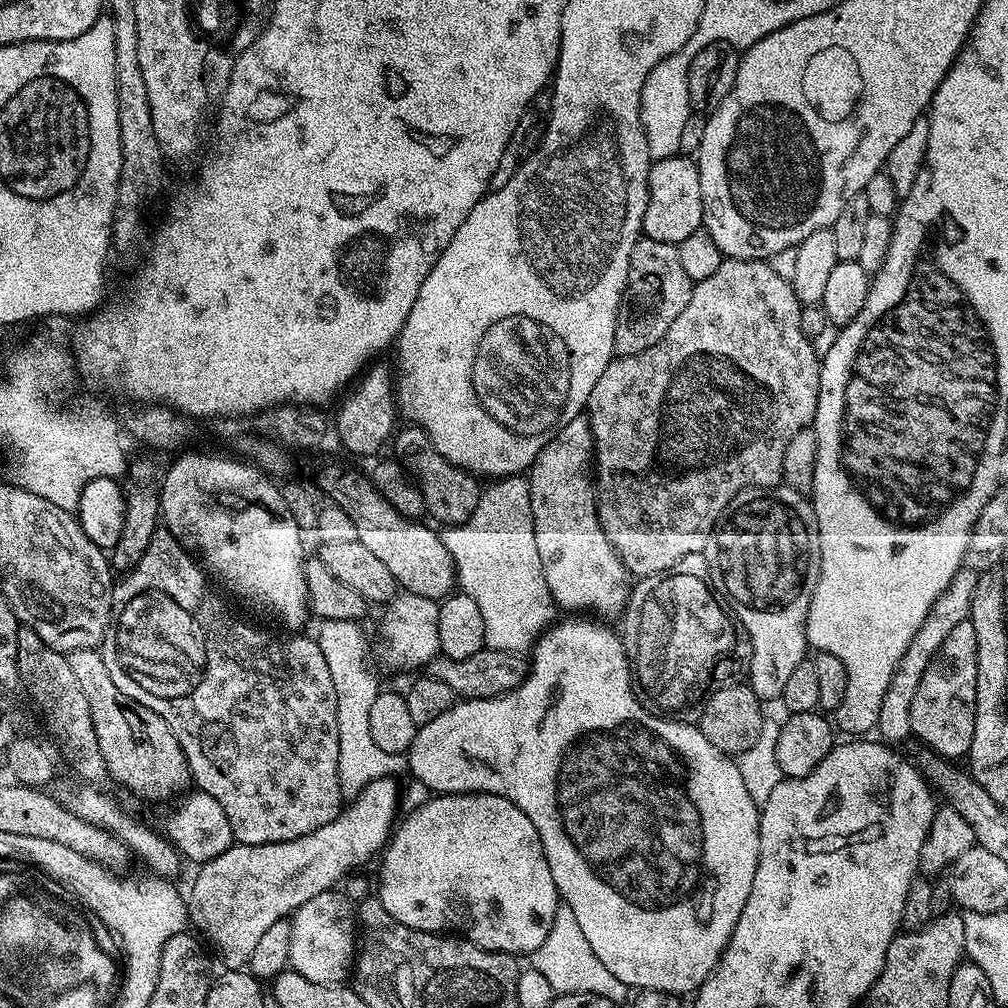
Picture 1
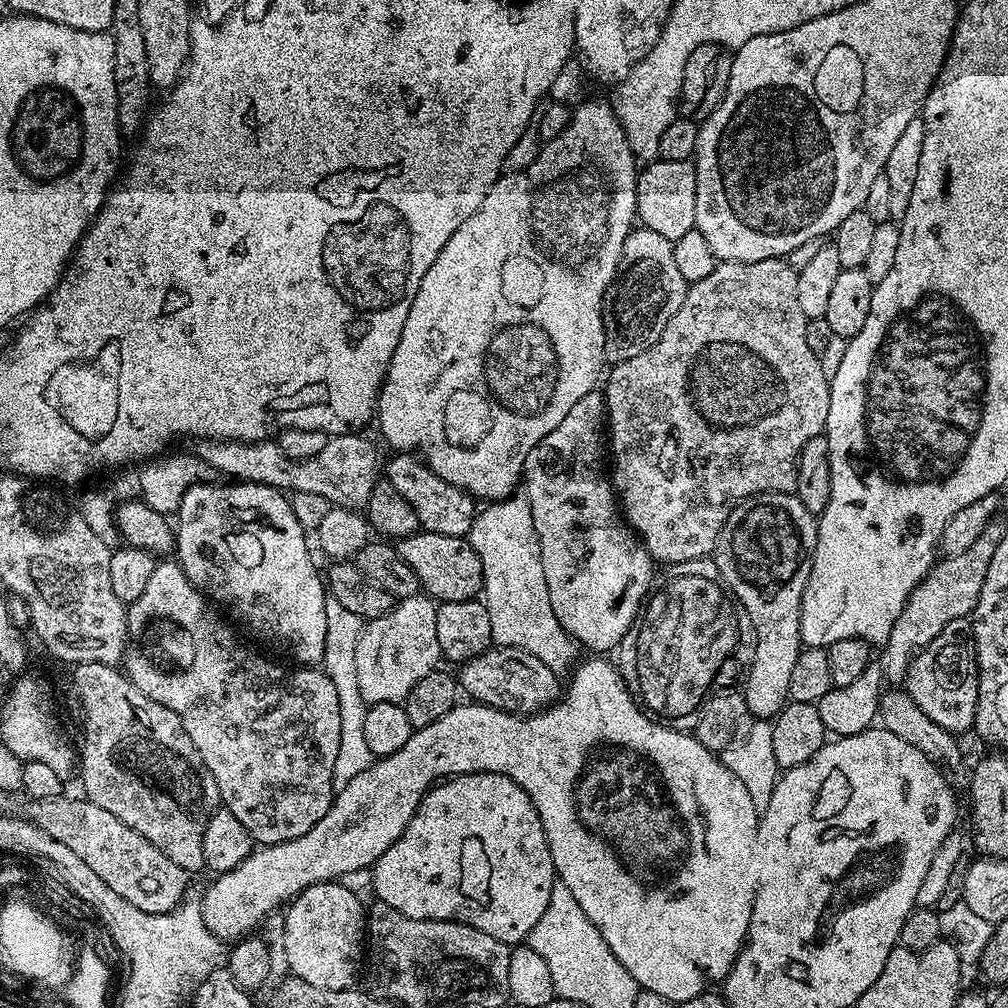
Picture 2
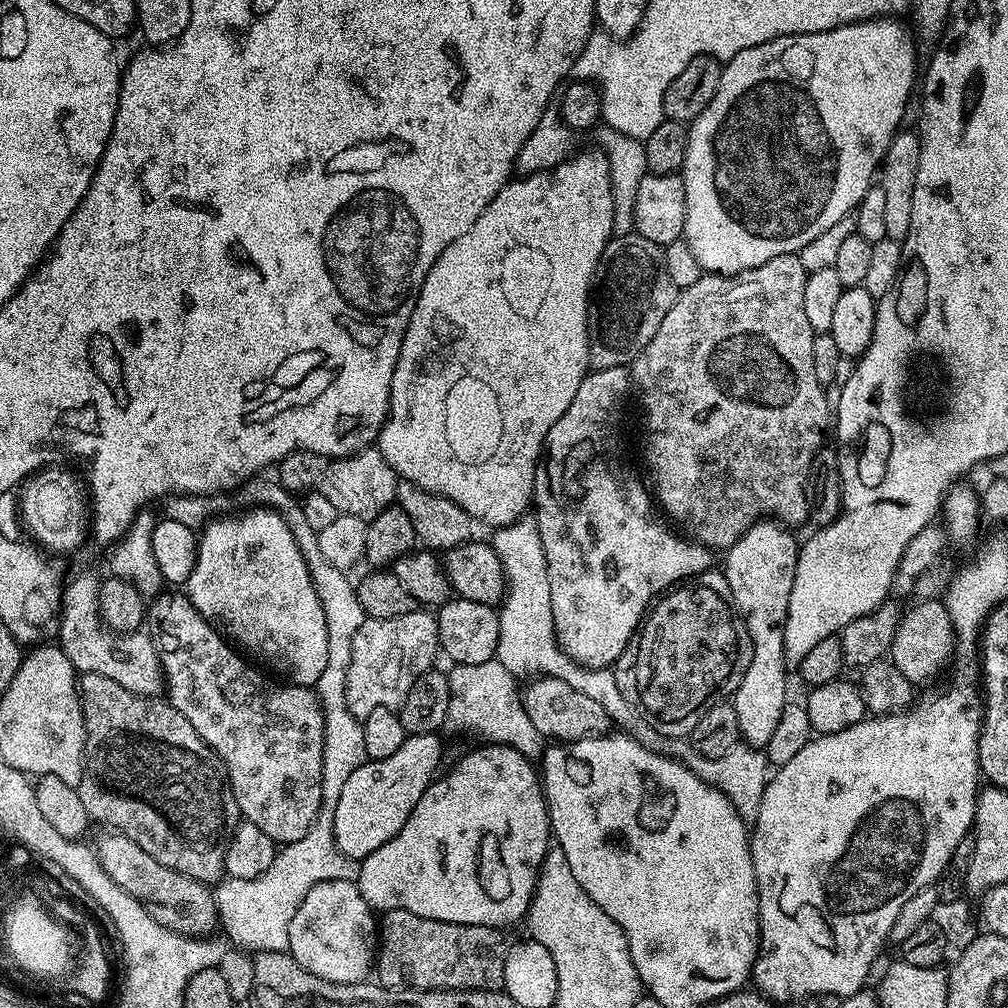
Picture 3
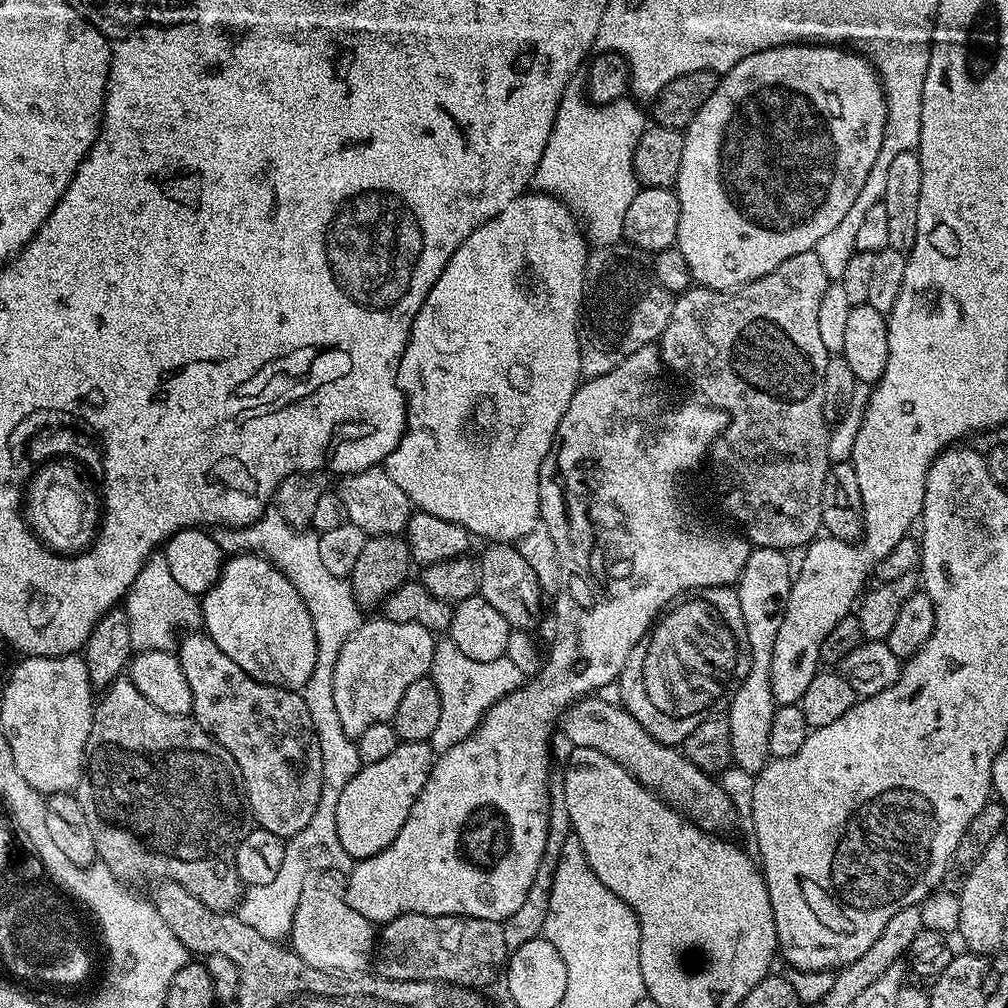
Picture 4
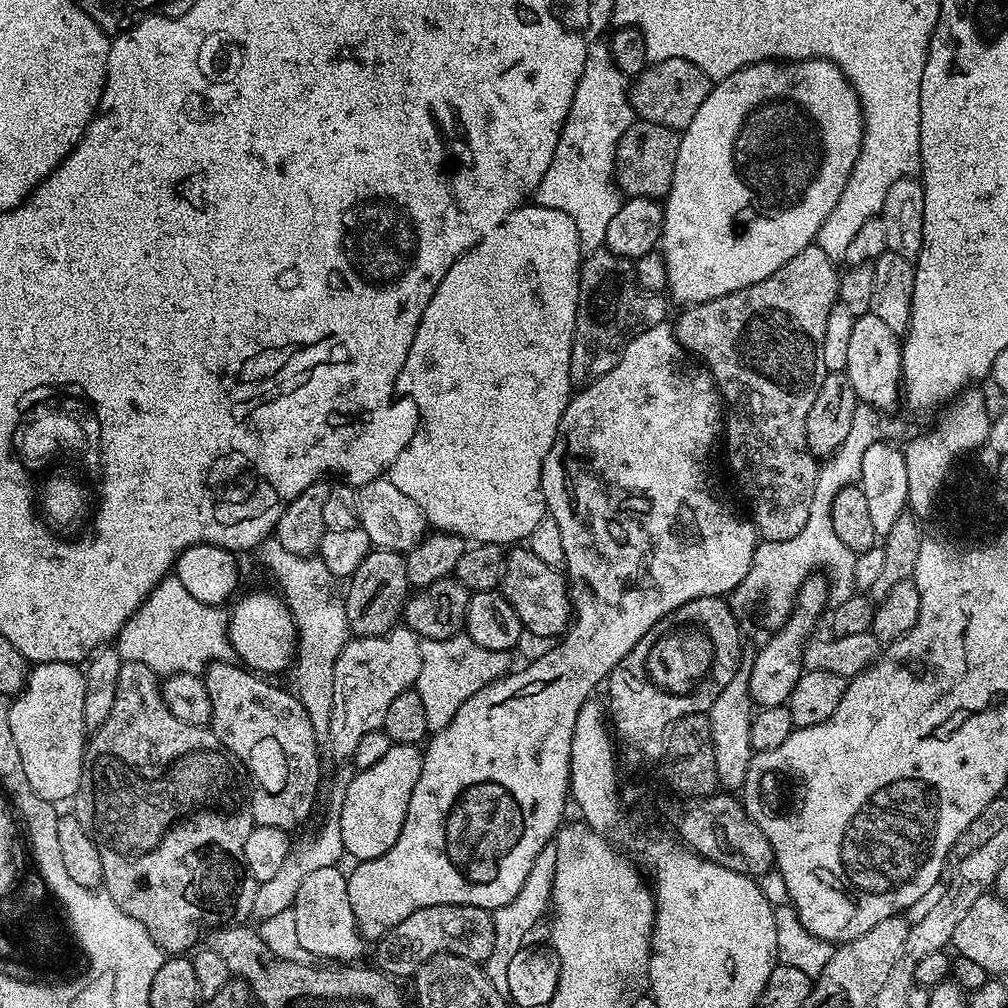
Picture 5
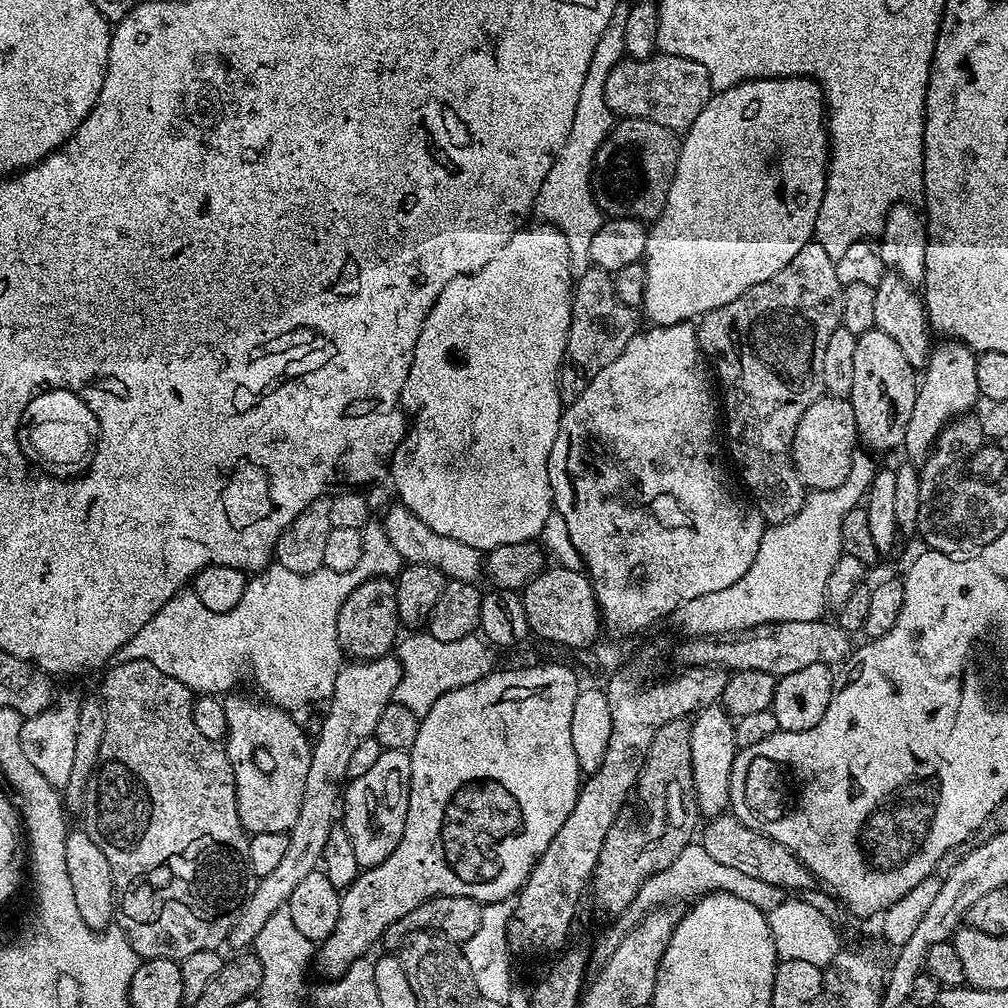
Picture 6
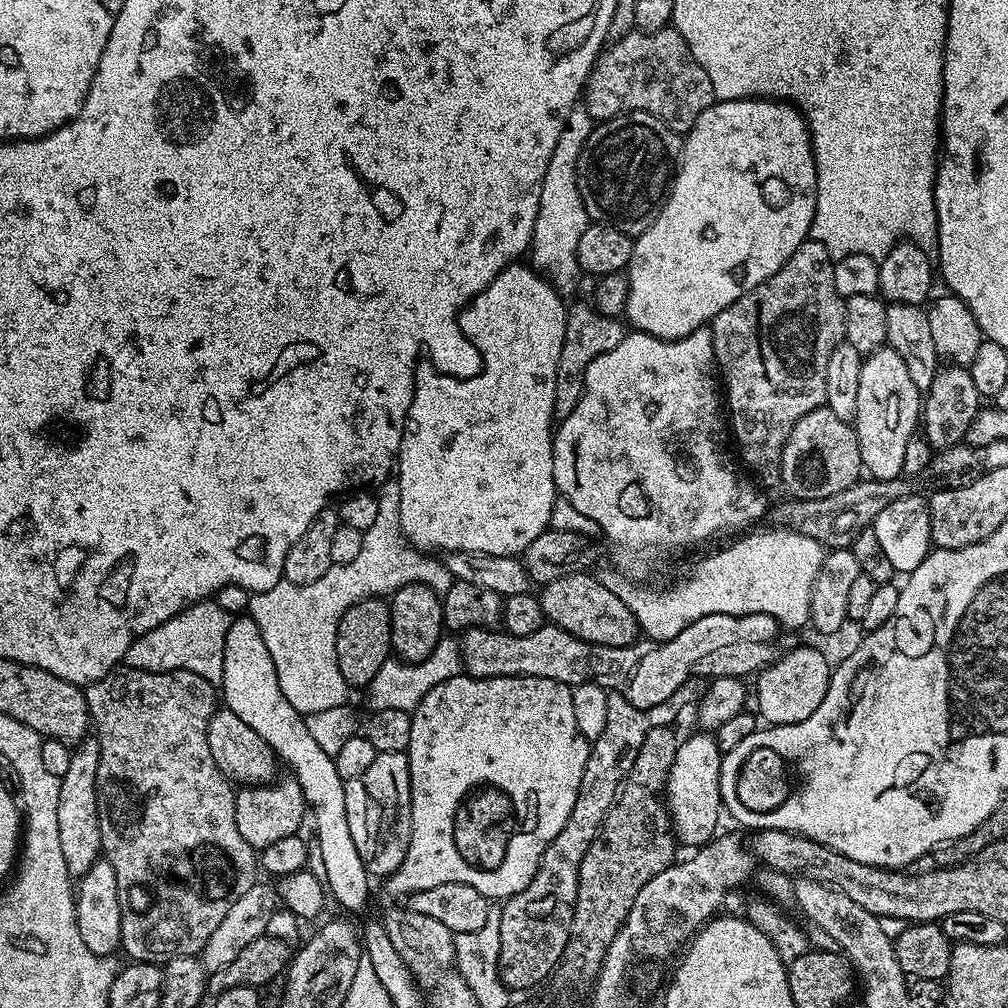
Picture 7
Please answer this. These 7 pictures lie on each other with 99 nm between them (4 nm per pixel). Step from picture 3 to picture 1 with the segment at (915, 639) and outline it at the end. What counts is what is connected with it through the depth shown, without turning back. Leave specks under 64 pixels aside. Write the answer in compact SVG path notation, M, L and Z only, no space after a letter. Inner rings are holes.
M971 619L958 622L954 630L942 642L938 654L926 666L926 674L922 674L922 682L918 684L918 694L914 694L914 706L910 706L910 722L912 736L920 739L923 747L931 748L938 756L953 762L967 757L970 742L974 738L974 710L976 709L976 675L978 674L978 637L974 634Z

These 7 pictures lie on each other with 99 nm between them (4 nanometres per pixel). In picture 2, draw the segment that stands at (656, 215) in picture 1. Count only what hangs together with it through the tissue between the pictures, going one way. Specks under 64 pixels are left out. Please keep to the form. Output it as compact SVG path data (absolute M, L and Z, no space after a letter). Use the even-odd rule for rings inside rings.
M655 159L645 163L636 173L636 215L643 227L654 230L654 234L662 234L667 240L682 238L696 226L696 166L692 160L670 162Z

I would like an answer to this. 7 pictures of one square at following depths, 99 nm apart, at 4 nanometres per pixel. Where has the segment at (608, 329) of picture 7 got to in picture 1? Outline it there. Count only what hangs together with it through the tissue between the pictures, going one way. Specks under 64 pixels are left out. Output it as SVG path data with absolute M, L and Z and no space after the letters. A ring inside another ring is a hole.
M647 238L637 240L630 254L628 285L620 293L620 305L616 308L615 355L638 354L658 343L666 330L670 330L670 322L674 322L674 318L686 310L693 283L690 278L686 278L678 263L676 245Z

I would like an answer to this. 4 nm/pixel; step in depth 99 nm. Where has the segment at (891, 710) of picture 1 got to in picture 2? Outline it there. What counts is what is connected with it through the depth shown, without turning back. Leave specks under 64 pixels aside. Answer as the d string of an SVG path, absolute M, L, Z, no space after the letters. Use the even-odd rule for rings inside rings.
M999 518L989 520L974 546L970 546L970 550L962 550L962 554L957 556L943 557L927 572L924 581L916 585L904 604L902 614L894 622L888 639L882 644L884 653L880 656L878 671L887 683L888 680L892 683L889 685L900 686L905 683L908 667L916 653L934 638L938 638L938 634L942 634L946 622L971 617L978 602L978 594L982 594L982 582L986 582L986 569L990 566L990 558L994 558L994 550L1005 531L1006 524Z

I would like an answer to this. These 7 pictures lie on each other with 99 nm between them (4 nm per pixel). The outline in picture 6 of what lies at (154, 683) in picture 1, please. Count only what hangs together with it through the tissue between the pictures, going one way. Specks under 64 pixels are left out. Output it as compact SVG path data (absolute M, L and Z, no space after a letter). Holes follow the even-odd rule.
M228 694L223 697L224 717L226 718L226 751L236 779L236 801L238 818L245 832L255 834L288 833L298 819L298 810L302 810L302 794L306 790L306 773L310 771L312 744L310 736L296 725L291 711L277 708L271 702L247 700L244 696Z

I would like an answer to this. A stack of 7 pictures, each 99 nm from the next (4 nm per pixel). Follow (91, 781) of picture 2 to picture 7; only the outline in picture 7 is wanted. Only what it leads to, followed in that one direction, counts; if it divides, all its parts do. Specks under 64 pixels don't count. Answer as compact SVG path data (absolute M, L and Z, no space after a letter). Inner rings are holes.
M120 666L106 673L98 682L87 685L84 688L84 697L88 713L92 716L94 735L100 744L100 761L96 771L98 822L102 830L103 859L114 866L114 874L118 878L118 894L122 906L120 946L123 955L128 955L127 959L132 962L161 966L179 956L199 956L206 946L206 937L212 933L214 926L218 926L218 922L222 922L222 918L226 918L226 910L230 910L233 900L242 898L242 894L246 894L250 886L258 883L257 853L246 842L246 838L238 834L238 822L234 822L236 792L230 781L218 770L214 758L210 758L210 746L206 742L206 726L218 711L217 685L206 682L206 678L198 678L198 674L190 674L190 670L151 672ZM184 931L188 931L188 936L156 936L156 932Z

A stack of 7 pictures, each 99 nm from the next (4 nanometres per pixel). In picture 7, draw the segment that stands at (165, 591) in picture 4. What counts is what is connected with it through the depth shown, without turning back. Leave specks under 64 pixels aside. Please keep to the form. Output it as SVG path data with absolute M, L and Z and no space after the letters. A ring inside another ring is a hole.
M385 479L384 483L375 489L374 495L378 502L378 518L374 518L374 526L370 526L370 530L362 532L362 550L358 558L354 558L354 562L333 564L330 570L326 570L326 574L322 574L322 578L318 578L318 582L291 584L289 580L281 579L269 592L253 595L248 602L247 611L256 620L262 641L273 658L282 694L285 695L286 701L304 716L346 704L350 685L342 678L342 670L338 670L336 627L340 624L342 614L346 614L350 606L363 600L391 597L393 592L407 584L421 584L434 595L443 598L452 585L453 578L447 565L441 559L412 547L404 536L400 521L399 479ZM211 599L200 600L183 608L174 618L162 622L162 626L154 626L154 630L139 636L130 646L130 650L126 650L123 663L130 668L151 672L190 670L190 674L198 674L198 678L206 678L206 682L220 686L223 682L223 644L226 642L229 623L229 613L222 611Z

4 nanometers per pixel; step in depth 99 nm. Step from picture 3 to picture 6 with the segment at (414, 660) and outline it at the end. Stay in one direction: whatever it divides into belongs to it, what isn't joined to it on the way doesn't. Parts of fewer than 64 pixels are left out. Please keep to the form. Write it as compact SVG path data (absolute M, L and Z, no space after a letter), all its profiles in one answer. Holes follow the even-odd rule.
M392 654L377 660L348 662L341 667L326 704L328 713L320 724L320 733L314 736L310 771L306 773L306 790L302 794L302 810L298 810L298 819L287 833L290 846L286 850L286 858L282 858L282 863L271 874L259 877L249 891L227 939L227 943L233 944L236 950L251 949L274 910L287 905L290 894L294 894L294 886L298 886L306 874L317 871L327 838L338 822L338 813L342 808L342 785L349 779L347 766L350 757L363 739L372 736L382 710L393 703L392 695L402 674L401 662Z

